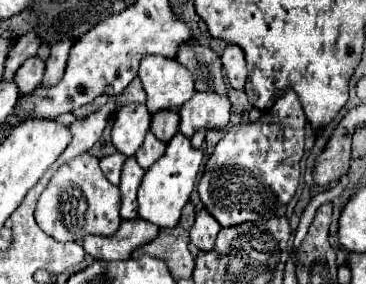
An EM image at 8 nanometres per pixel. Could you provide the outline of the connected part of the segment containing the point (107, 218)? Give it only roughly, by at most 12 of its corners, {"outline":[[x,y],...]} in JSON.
{"outline":[[76,155],[34,219],[56,241],[114,235],[120,191],[98,157]]}

